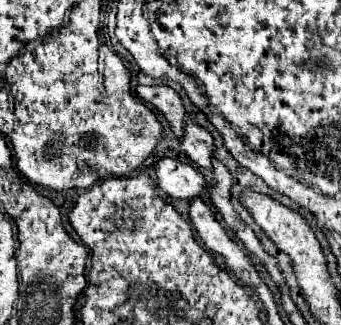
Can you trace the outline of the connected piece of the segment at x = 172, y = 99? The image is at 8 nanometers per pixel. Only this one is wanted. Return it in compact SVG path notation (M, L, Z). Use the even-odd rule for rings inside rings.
M139 84L139 86L135 88L135 92L137 92L137 96L139 96L143 102L151 104L157 112L161 112L163 118L169 122L173 134L175 134L177 138L181 138L181 134L183 134L183 124L185 124L185 122L183 122L185 108L183 108L183 104L181 104L179 94L177 94L171 86L165 86L165 84L161 84L161 86L141 86L141 84Z

